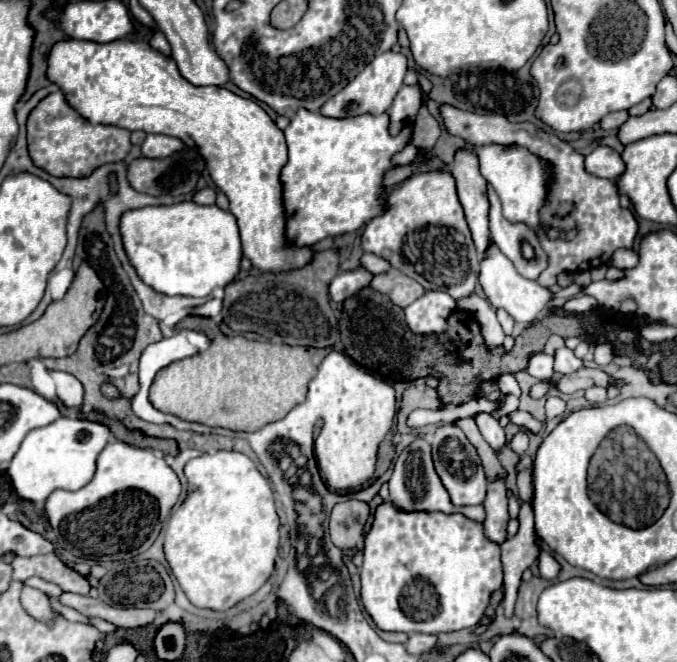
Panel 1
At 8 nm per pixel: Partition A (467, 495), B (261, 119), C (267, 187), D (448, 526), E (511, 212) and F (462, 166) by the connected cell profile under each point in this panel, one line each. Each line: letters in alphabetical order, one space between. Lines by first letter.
A
B C
D
E
F

